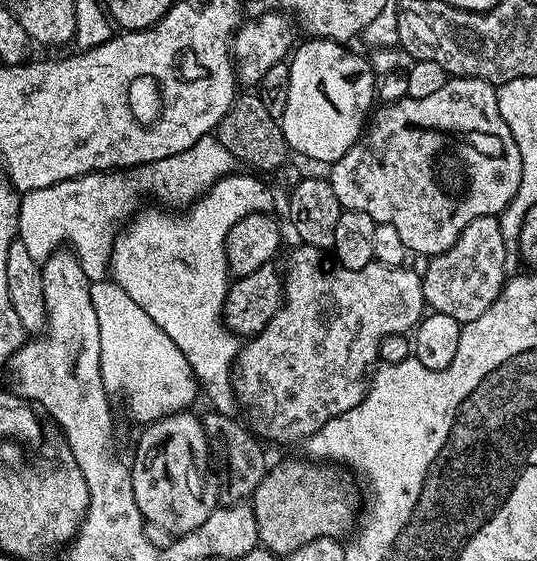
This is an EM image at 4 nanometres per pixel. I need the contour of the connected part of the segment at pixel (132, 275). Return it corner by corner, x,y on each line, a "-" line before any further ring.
232,173
218,179
215,184
203,195
200,195
194,203
186,208
184,215
174,215
174,210
160,209
158,206
151,207
148,211
140,210
134,216
135,223
128,222
126,226
118,232
114,237
114,246
111,248
110,255
110,278
121,288
125,289
125,293
129,297
133,297
133,301
137,301
137,305
141,305
141,309
145,309
145,313
149,313
149,317
153,317
153,321
157,321
157,325
161,325
161,329
165,329
165,333
169,333
169,337
173,340
173,345
177,345
177,349
181,349
181,353
185,353
185,361
189,361
189,365
195,374
195,381
199,384
202,394
207,394
207,399
212,403
214,410
220,415
234,416
237,411
237,400
235,397
235,385
233,382
233,364
235,358
239,356
239,349
241,346
240,336
235,335
223,324
223,302
227,296
227,289
229,286
229,268
227,265
227,238
233,229
235,223
241,221
241,217
245,217
254,211
270,212
271,206
274,205
275,199
271,196
271,191
262,183
259,178
251,173
243,173
247,175
239,175
240,173

